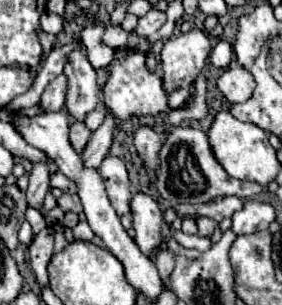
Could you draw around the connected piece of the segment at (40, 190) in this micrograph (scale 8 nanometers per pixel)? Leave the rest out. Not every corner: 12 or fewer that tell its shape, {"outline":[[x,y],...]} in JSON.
{"outline":[[36,162],[30,174],[30,206],[40,208],[50,178],[48,162]]}

